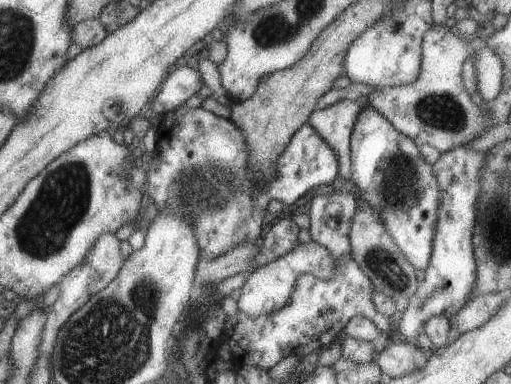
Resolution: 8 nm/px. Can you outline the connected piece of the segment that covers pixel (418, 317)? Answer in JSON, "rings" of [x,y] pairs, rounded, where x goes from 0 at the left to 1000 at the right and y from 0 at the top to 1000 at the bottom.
{"rings":[[[904,375],[865,396],[845,424],[845,445],[859,487],[855,568],[845,615],[845,648],[830,727],[814,758],[783,802],[787,820],[769,862],[793,888],[828,865],[828,846],[847,820],[886,823],[918,779],[932,727],[930,669],[922,612],[933,568],[933,513],[941,490],[941,448],[949,398]]]}

